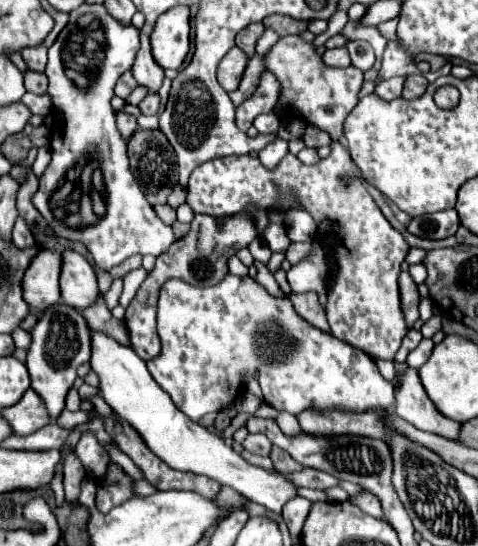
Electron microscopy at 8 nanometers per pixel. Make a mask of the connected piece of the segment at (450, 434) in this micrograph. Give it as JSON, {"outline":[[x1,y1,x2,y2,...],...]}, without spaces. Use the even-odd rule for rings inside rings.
{"outline":[[407,369,401,377,401,387,395,391,395,411,421,431,435,433,449,441,461,443,461,423,443,417,429,401,415,369]]}

